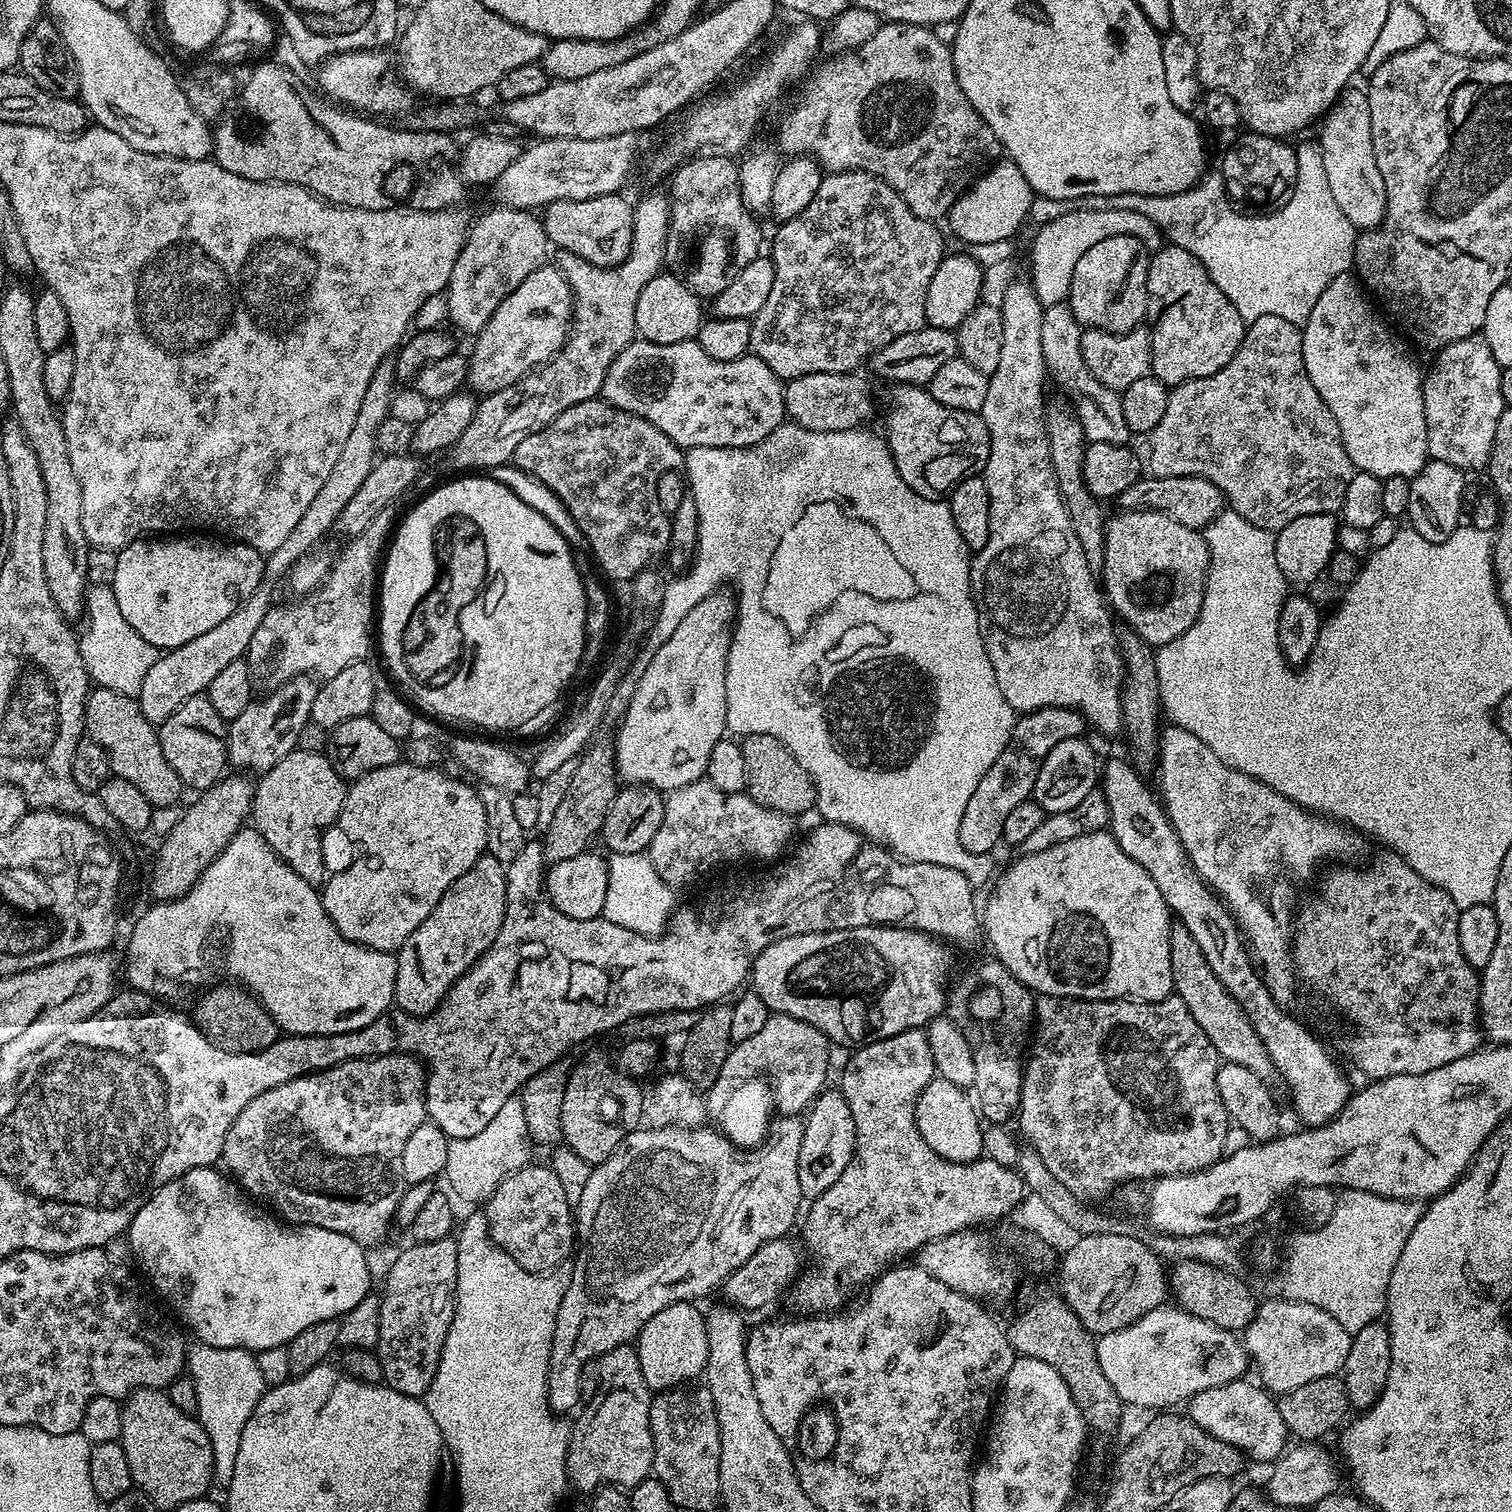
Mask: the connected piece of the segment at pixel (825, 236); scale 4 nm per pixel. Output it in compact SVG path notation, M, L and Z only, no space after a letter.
M833 172L825 175L822 186L818 186L818 194L814 194L810 206L806 206L802 214L783 221L779 227L776 237L772 240L772 252L770 251L770 259L774 262L774 286L770 289L770 295L762 305L762 310L758 310L758 314L751 319L750 352L751 355L762 358L762 362L766 362L766 366L770 366L770 370L774 370L774 374L781 380L787 382L800 375L818 374L819 371L855 373L862 369L860 367L863 364L865 367L871 361L875 352L894 342L894 338L925 327L926 290L930 286L930 278L934 278L934 270L938 270L946 255L945 233L940 233L936 229L939 227L933 221L918 218L918 214L914 214L914 210L910 210L910 206L906 206L902 197L886 182L882 182L882 178L869 172Z

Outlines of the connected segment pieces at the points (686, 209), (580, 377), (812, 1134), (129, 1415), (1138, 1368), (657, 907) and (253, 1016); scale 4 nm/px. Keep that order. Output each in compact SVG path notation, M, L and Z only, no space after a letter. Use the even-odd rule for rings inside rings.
M699 155L685 160L671 176L671 208L664 258L667 271L677 276L695 296L715 298L722 294L722 290L726 290L726 286L730 286L730 282L734 282L734 278L738 278L742 266L746 266L762 252L757 217L749 212L740 193L740 170L737 161L727 156Z
M559 251L557 257L557 267L570 282L574 301L568 341L561 346L560 353L553 360L541 364L539 368L533 368L508 388L487 393L477 403L474 418L470 418L470 426L466 426L462 438L458 438L456 445L450 449L452 464L456 468L464 468L460 470L488 470L484 468L496 468L504 463L507 465L514 454L514 446L522 442L525 434L545 428L550 421L558 418L558 414L562 414L562 410L570 410L570 406L578 402L597 399L614 358L618 358L618 354L622 354L622 350L626 350L626 346L637 339L634 306L638 302L638 294L642 294L642 285L616 284L616 280L612 280L612 272L607 268L603 268L601 272L588 272L588 267L592 264L569 252Z
M839 1090L821 1092L812 1101L804 1118L802 1146L798 1152L798 1186L801 1197L811 1202L826 1194L826 1190L830 1190L830 1186L834 1186L834 1182L842 1178L842 1170L850 1166L850 1158L856 1145L856 1131L854 1114L850 1114L850 1106Z
M137 1388L123 1401L120 1445L130 1462L133 1485L157 1510L174 1510L182 1502L199 1500L214 1480L212 1447L206 1430L195 1415L178 1410L170 1402L167 1391L158 1388Z
M1179 1306L1150 1310L1130 1326L1096 1340L1098 1366L1125 1405L1168 1410L1214 1386L1239 1380L1249 1371L1250 1357L1241 1337L1213 1322L1184 1312Z
M643 852L638 854L611 853L607 857L610 886L606 886L606 906L603 919L626 926L643 936L661 935L669 927L677 907L677 893L654 870L652 860Z
M232 982L223 983L209 987L196 1004L194 1023L205 1039L227 1052L260 1052L275 1044L278 1029L270 1013L256 1001L251 992Z

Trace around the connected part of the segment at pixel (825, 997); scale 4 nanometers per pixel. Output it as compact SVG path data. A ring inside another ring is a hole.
M879 924L854 930L794 934L774 941L758 954L752 964L750 988L766 1002L769 1013L810 1022L822 1030L833 1045L869 1044L911 1028L923 1029L945 1011L944 971L948 968L948 960L943 947L945 945L937 937L926 932Z

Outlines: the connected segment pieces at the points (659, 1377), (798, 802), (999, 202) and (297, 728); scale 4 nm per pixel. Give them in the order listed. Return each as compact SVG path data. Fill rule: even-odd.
M693 1301L672 1303L643 1326L636 1339L642 1376L652 1391L679 1387L700 1376L708 1360L708 1332L705 1313Z
M750 734L739 741L742 758L746 758L747 795L754 802L766 806L775 812L781 812L793 818L799 817L799 812L812 812L816 803L816 787L802 770L802 766L786 750L778 738L770 738L770 734Z
M1000 158L972 181L970 187L954 202L946 217L947 231L958 236L963 245L976 243L1002 242L1011 240L1028 220L1034 193L1026 174L1018 170L1013 160Z
M296 676L263 698L253 699L246 706L246 710L242 710L242 714L238 714L238 718L234 718L227 725L228 764L236 767L233 769L243 770L248 774L263 774L282 758L286 758L286 754L296 748L298 734L302 734L302 730L312 719L317 687L315 679Z

